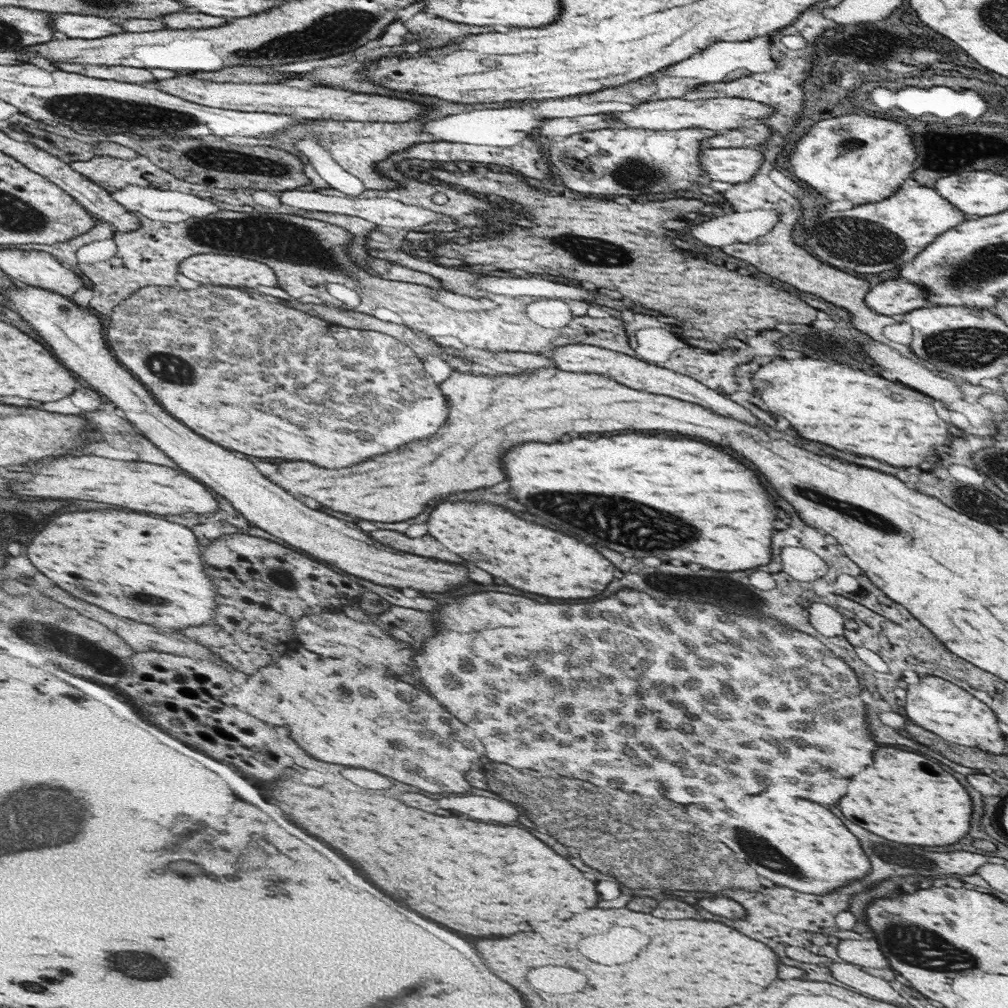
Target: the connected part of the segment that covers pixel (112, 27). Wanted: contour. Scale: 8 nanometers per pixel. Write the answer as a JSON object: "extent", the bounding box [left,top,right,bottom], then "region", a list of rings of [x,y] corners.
{"extent":[51,14,125,38],"region":[[[51,14],[53,29],[63,32],[68,38],[98,38],[118,34],[125,30],[119,20],[82,16],[80,14]]]}

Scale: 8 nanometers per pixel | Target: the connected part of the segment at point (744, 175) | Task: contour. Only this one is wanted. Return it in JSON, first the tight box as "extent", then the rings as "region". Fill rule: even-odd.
{"extent":[701,148,763,185],"region":[[[706,148],[701,152],[706,182],[720,180],[733,185],[750,182],[761,168],[763,152],[758,148]]]}

